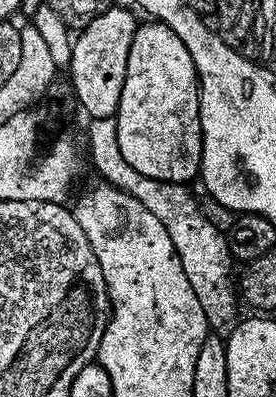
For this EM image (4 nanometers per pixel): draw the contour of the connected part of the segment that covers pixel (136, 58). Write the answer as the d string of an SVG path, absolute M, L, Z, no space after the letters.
M152 19L147 22L137 24L136 34L130 43L130 55L126 63L126 83L122 87L122 99L116 108L117 121L117 141L118 148L122 151L122 156L134 167L135 171L140 171L142 175L149 176L150 179L169 181L170 183L185 184L195 182L200 172L200 160L202 159L202 127L200 126L200 86L196 76L196 68L194 67L194 59L190 59L190 51L186 51L186 43L182 43L182 39L178 39L178 35L174 35L174 31L170 31L168 25L161 25L159 21Z

